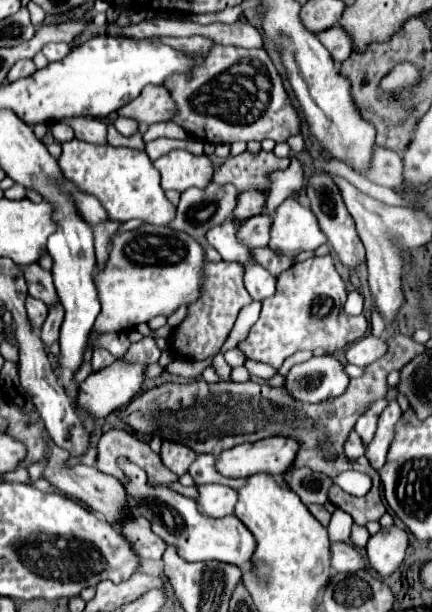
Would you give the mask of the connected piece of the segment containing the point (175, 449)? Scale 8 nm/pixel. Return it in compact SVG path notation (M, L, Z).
M164 442L160 458L162 458L166 468L170 468L176 476L182 476L182 474L188 472L190 464L196 460L196 452L192 452L190 448L186 448L182 444Z

